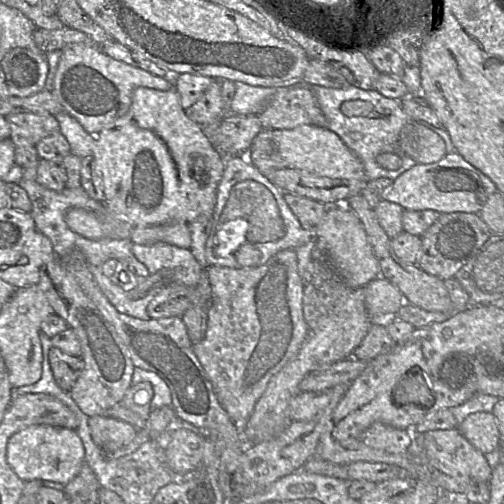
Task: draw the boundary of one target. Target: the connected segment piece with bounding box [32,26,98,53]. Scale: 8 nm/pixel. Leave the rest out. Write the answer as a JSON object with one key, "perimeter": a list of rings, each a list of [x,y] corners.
{"perimeter":[[[64,26],[57,30],[35,28],[32,34],[33,41],[42,52],[49,53],[55,50],[61,51],[69,44],[82,43],[89,46],[97,46],[86,34],[78,30]]]}

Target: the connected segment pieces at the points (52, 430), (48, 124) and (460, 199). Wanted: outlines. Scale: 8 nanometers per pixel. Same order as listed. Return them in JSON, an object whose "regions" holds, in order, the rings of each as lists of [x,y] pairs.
{"regions":[[[[32,425],[15,433],[8,441],[8,464],[24,481],[47,480],[64,488],[81,470],[85,449],[75,430],[46,425]]],[[[18,113],[6,117],[14,146],[35,146],[40,140],[59,131],[56,116],[50,114]]],[[[459,153],[446,154],[440,161],[416,164],[383,191],[381,200],[394,202],[404,210],[435,210],[440,214],[464,212],[478,214],[489,195],[497,192],[496,185]]]]}

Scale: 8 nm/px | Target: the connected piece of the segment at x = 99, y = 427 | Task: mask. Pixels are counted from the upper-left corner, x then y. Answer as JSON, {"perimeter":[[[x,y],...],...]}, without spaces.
{"perimeter":[[[96,415],[88,420],[93,441],[104,451],[116,451],[130,443],[138,433],[131,424],[110,416]]]}

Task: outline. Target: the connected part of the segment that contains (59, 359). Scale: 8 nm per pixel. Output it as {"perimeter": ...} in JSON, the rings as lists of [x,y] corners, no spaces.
{"perimeter":[[[52,347],[48,353],[48,360],[56,383],[69,393],[83,369],[82,359]]]}

